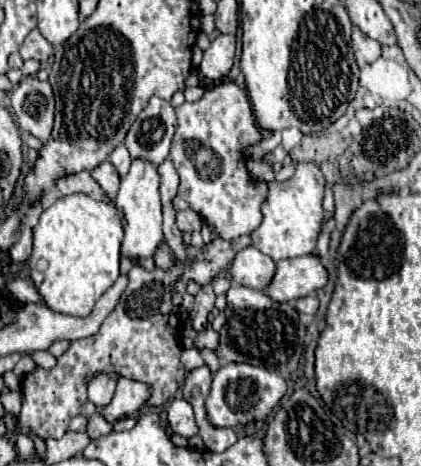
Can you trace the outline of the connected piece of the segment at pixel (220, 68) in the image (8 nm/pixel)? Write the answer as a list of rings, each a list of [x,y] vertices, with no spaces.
[[[217,35],[211,47],[203,53],[203,61],[199,71],[207,79],[227,77],[235,59],[235,37],[233,35]]]

